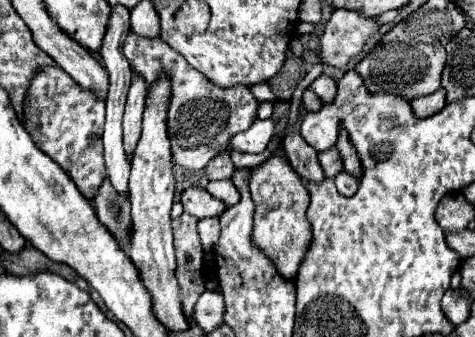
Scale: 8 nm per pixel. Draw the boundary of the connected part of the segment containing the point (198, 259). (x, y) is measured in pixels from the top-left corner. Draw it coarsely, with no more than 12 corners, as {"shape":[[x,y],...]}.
{"shape":[[175,218],[175,276],[191,318],[205,292],[197,218]]}

